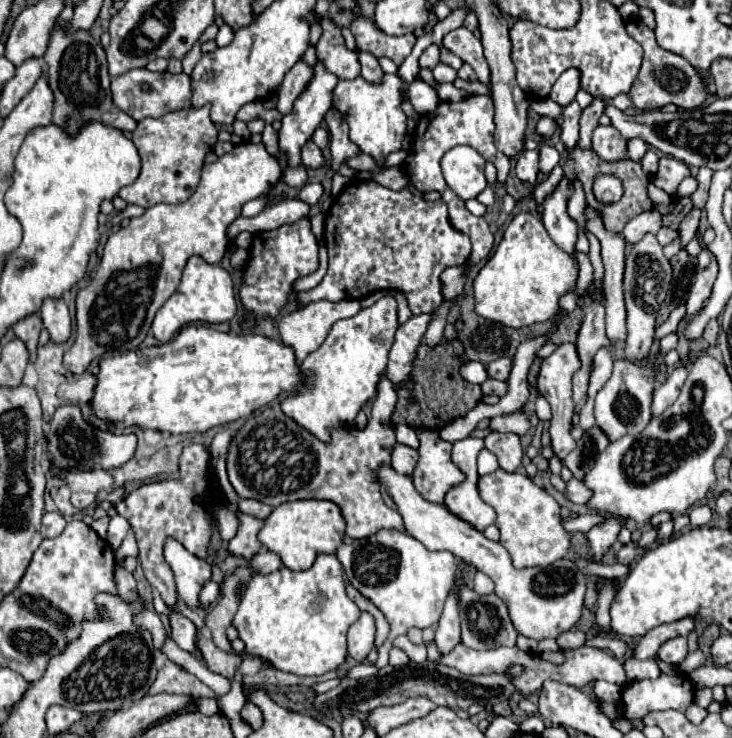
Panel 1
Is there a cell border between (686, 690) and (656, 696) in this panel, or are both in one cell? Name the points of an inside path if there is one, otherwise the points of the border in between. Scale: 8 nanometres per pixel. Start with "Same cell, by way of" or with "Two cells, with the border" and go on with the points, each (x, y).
Same cell, by way of (658, 694)

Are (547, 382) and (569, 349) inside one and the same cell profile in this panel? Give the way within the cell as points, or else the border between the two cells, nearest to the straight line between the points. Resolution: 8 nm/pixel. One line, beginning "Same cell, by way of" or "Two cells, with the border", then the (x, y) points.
Same cell, by way of (567, 370)

